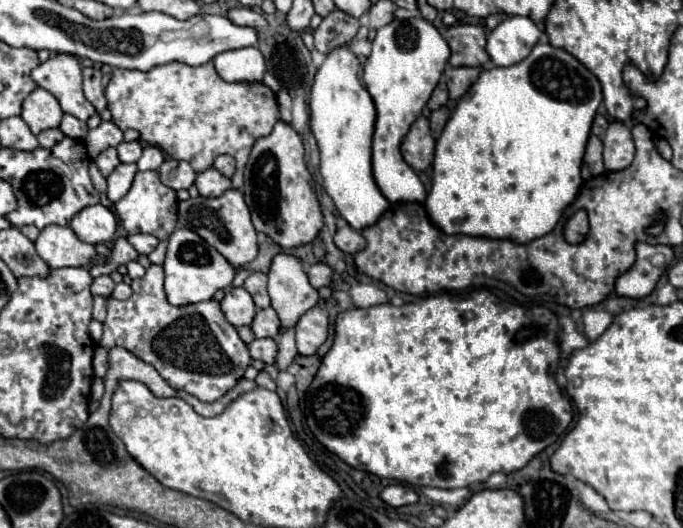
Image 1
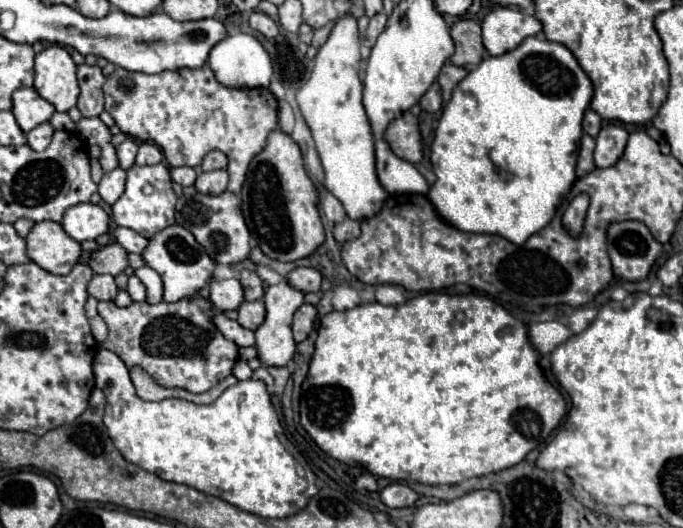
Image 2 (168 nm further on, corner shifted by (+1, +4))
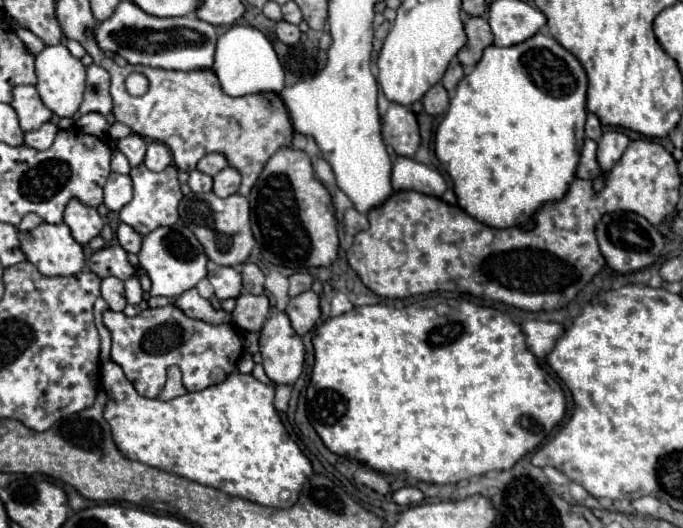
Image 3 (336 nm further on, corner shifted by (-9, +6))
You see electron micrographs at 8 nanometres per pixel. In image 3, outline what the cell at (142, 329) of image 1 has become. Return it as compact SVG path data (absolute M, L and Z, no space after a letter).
M172 303L160 309L144 309L136 317L108 309L104 313L104 325L112 335L110 359L122 367L126 379L142 397L158 397L170 365L180 367L182 385L188 391L200 391L220 383L236 371L242 353L242 337L232 323L210 325L200 319L190 319Z

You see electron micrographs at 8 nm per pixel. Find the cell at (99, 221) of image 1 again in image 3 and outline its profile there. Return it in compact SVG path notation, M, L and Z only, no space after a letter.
M72 199L64 211L64 223L70 227L72 237L84 245L88 243L92 237L100 235L102 227L104 227L104 219L98 215L98 211L94 207L82 205L80 201Z

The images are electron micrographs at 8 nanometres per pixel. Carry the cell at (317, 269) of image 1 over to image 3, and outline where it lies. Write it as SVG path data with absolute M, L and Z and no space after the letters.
M294 273L294 275L288 279L288 283L290 283L288 295L290 295L290 297L296 297L296 295L308 291L308 289L312 287L312 281L314 281L314 279L312 279L312 275L308 275L308 273Z

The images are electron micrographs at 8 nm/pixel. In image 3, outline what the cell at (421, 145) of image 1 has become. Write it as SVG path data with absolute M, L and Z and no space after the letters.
M390 103L382 115L382 139L394 149L396 155L414 157L420 145L420 133L414 113L398 103Z

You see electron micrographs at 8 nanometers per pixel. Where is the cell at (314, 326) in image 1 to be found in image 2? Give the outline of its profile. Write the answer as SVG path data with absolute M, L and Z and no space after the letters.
M304 303L296 313L294 313L294 323L292 323L292 331L294 331L294 341L302 343L314 329L314 321L316 321L316 307L310 303Z

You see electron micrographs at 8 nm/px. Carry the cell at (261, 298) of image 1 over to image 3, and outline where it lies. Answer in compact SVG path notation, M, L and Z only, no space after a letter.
M244 263L240 273L242 273L242 291L244 293L252 293L252 295L264 293L264 275L254 263Z

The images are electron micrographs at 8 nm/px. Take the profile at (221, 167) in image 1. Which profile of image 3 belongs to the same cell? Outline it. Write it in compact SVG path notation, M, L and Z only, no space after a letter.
M210 153L210 155L206 155L204 159L198 161L196 169L202 171L202 173L206 173L206 175L212 175L212 177L214 177L214 175L216 175L218 171L222 171L226 165L228 165L228 161L226 161L224 155L220 155L220 153Z

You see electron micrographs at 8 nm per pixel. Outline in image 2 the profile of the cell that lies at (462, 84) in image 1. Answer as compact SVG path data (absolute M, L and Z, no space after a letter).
M446 63L438 75L438 83L442 87L442 97L444 101L450 99L450 93L454 91L454 85L458 85L458 81L462 81L462 77L466 77L466 69L464 67L456 67L452 63Z

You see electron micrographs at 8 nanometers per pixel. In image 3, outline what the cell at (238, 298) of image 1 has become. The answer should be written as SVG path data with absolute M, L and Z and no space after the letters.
M218 267L212 273L208 273L208 281L214 287L214 293L218 299L228 299L228 297L238 297L242 293L242 279L238 269L234 267Z

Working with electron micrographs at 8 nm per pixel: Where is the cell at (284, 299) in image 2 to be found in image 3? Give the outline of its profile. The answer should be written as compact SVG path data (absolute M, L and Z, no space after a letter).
M286 313L266 319L260 331L260 355L268 379L274 385L294 385L304 365L304 345L292 331Z

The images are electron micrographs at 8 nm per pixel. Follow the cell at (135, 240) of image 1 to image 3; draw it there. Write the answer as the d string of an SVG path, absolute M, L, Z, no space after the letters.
M120 223L118 231L116 231L116 239L120 243L120 247L128 253L138 253L140 251L140 243L142 243L142 235L136 233L130 225Z

